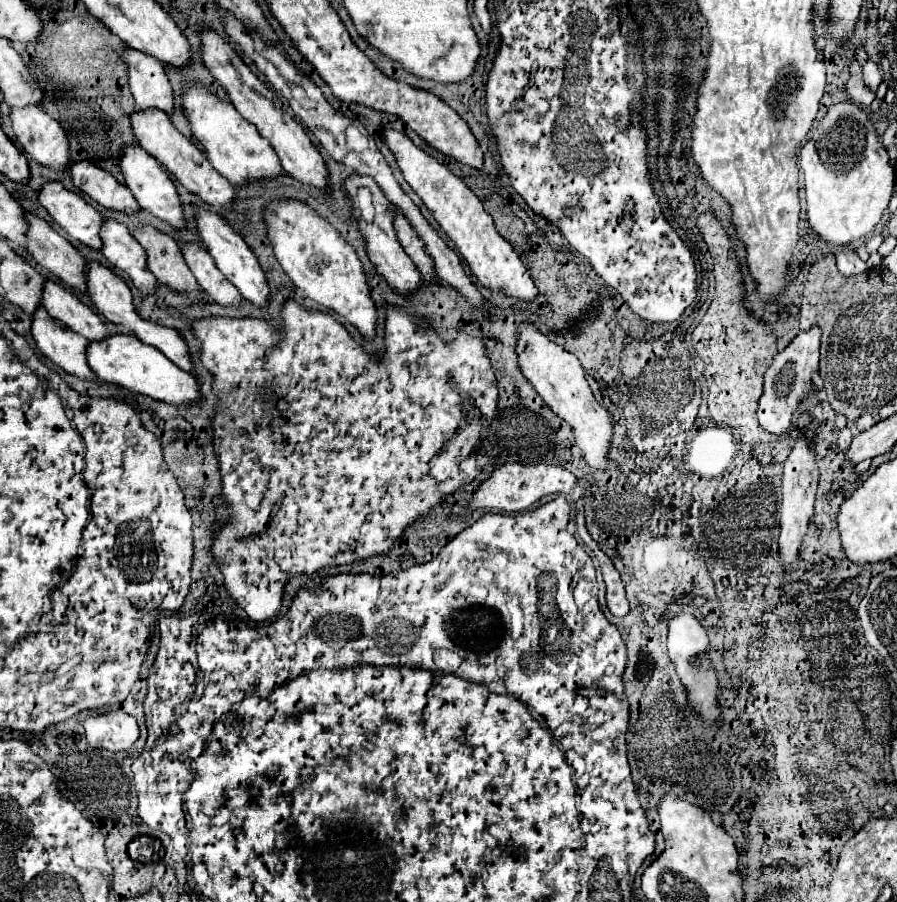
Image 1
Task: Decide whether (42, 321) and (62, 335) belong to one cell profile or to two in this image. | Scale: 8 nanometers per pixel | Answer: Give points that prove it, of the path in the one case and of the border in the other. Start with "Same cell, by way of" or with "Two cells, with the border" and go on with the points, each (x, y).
Same cell, by way of (49, 333)

